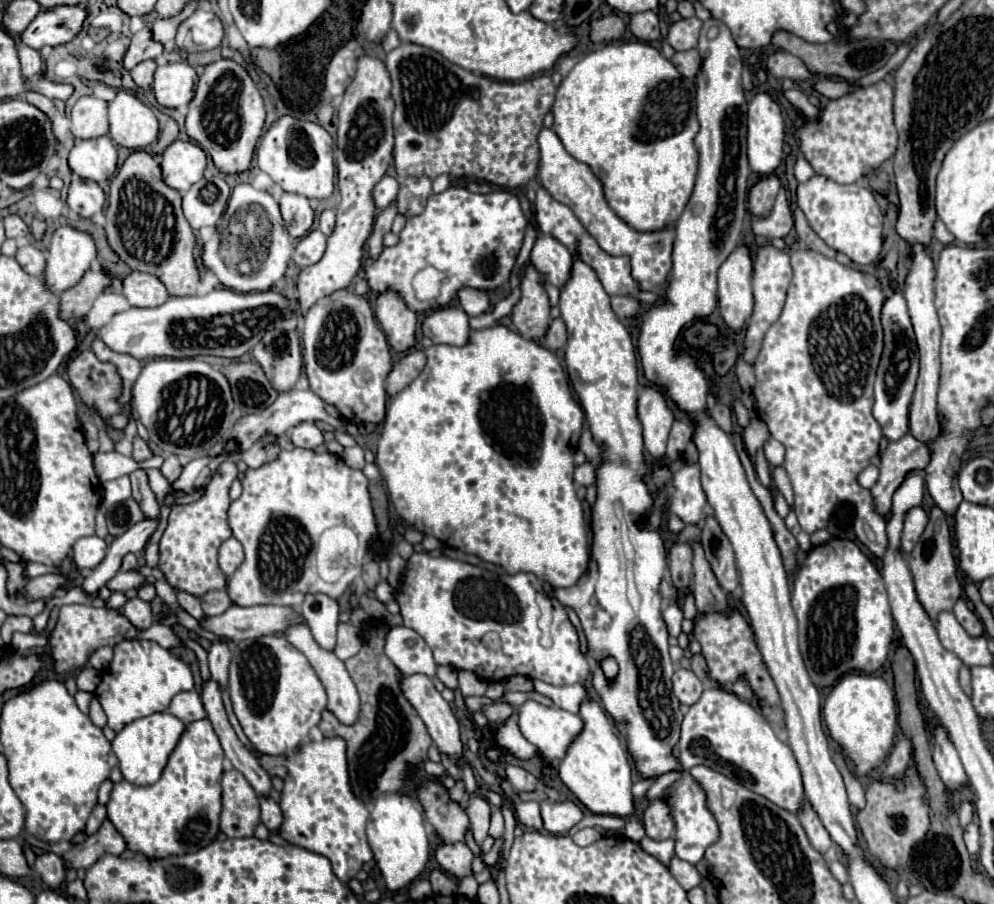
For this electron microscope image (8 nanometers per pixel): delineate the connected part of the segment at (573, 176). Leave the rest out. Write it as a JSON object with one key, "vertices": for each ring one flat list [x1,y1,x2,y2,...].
{"vertices":[[543,129,539,133,539,147,541,147,541,161,537,183,545,187,557,201,565,203,573,209,575,217,583,223,587,233,597,241,597,245,609,255,625,255,631,261,631,277,639,285,641,291,653,291,667,281,671,271,671,251,675,241,675,225,669,225,659,231,635,231,631,229,621,217,613,213,607,205,603,195,601,179,591,171,589,165,573,159,565,147,561,145,559,137,551,129]]}

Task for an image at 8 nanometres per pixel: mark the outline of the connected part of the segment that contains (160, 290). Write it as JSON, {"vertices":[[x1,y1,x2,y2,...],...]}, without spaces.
{"vertices":[[131,271,123,279,123,295,133,307,157,307,169,299,165,285,149,273]]}

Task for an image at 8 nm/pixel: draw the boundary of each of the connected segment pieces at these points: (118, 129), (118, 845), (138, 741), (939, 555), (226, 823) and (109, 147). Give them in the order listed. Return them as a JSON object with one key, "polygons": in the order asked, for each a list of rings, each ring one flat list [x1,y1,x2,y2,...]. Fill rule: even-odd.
{"polygons":[[[119,91,109,105,109,135,117,145,139,151,157,141,159,123,155,113,135,95]],[[105,819,105,823,101,825,101,829,91,835,85,843,73,845,67,853,63,853,63,861,67,863,67,867,73,869,89,869,99,857,103,857,105,853,111,855,121,855,127,849,123,837,115,831,115,827,111,825,109,819]],[[167,711,153,713,151,717,141,717,139,721,125,725,119,733,115,733,115,739,111,741,113,753,119,759,119,769,123,773,123,779,133,785,153,785,161,777,161,771,183,731,185,725]],[[935,505,929,513,927,529,923,531,921,539,917,541,915,549,909,555,909,569,913,575,913,583,915,583,919,603,923,605,923,609,927,609,927,615,931,617,931,621,935,621,935,617,941,611,953,611,953,605,961,597,961,585,959,585,957,575,955,575,957,563,955,563,955,557,951,551,953,551,951,549,951,529,949,529,947,517]],[[227,769,223,775,223,811,219,829,227,837,253,837,259,821,259,797,247,779,235,771]],[[109,137,75,139,75,147,69,153,69,167,81,179,107,181,117,169,117,147]]]}

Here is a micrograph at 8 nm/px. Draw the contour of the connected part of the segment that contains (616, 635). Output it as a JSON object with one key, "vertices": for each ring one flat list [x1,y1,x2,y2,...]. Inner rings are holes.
{"vertices":[[573,255,571,277,561,289,559,309,567,325,567,331,569,331,569,341,567,341,567,351,565,351,567,373,579,397,579,403,585,411,585,417,589,421,591,433,595,441,605,445,605,451,603,451,603,465,597,469,599,497,597,497,597,503,593,505,595,537,591,545,589,571,579,579,577,585,567,587,567,589,553,589,551,597,555,597,563,607,571,607,579,615,583,631,589,641,589,655,595,661,601,661,605,657,617,659,619,675,613,681,607,681,597,665,593,673,593,687,601,695,605,711,617,723,623,725,623,737,627,739,627,749,637,763,637,771,643,777,657,777,665,771,673,771,681,767,679,761,671,755,671,749,679,741,679,727,683,721,683,711,681,711,679,699,673,695,673,685,671,685,673,665,669,659,669,641,667,641,669,635,661,619,661,611,659,611,661,609,659,583,667,567,667,551,665,551,659,531,653,531,649,527,645,529,637,527,639,521,649,517,653,509,651,505,653,501,651,501,651,489,643,481,645,477,643,433,641,433,641,425,635,413,637,387,639,387,635,345,631,341,629,331,623,327,623,323,613,313,609,295,605,293,595,269,583,263,579,255]]}

